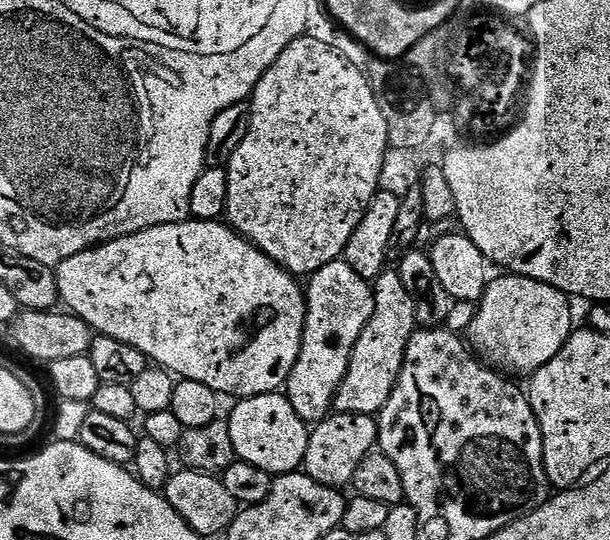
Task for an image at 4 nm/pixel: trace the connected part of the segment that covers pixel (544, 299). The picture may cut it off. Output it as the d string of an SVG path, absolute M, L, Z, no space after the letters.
M516 275L494 276L485 286L485 293L476 306L477 314L469 325L468 344L474 354L490 369L496 369L505 375L517 375L513 373L526 373L532 375L538 373L567 343L570 333L574 332L573 309L570 298L561 293L555 287L547 283L539 283L530 277Z

